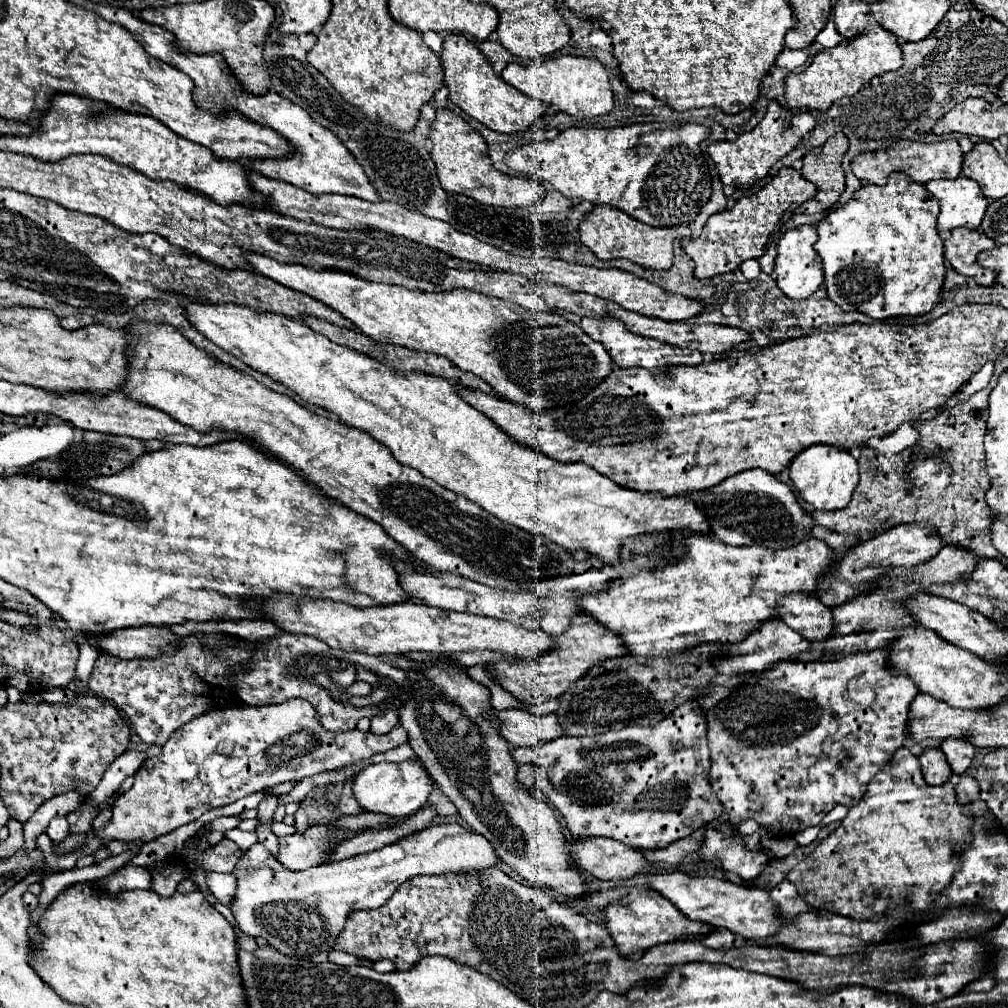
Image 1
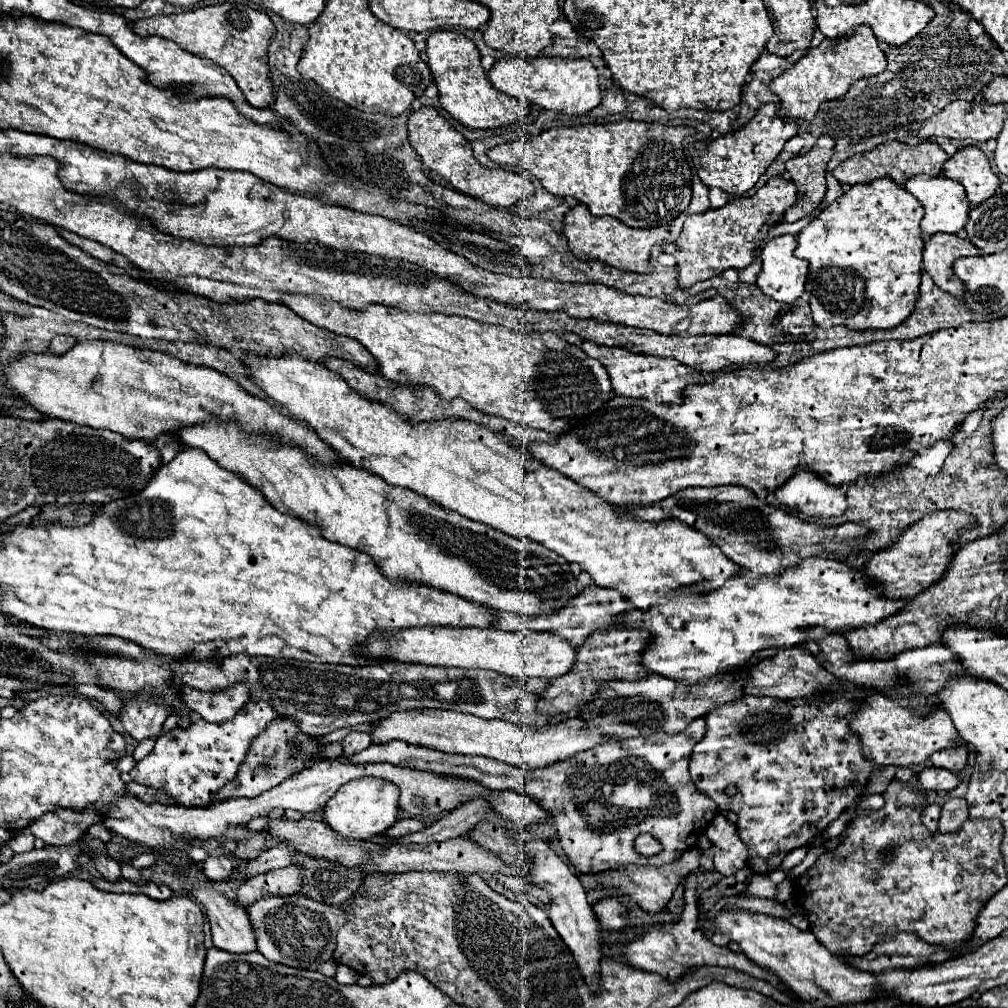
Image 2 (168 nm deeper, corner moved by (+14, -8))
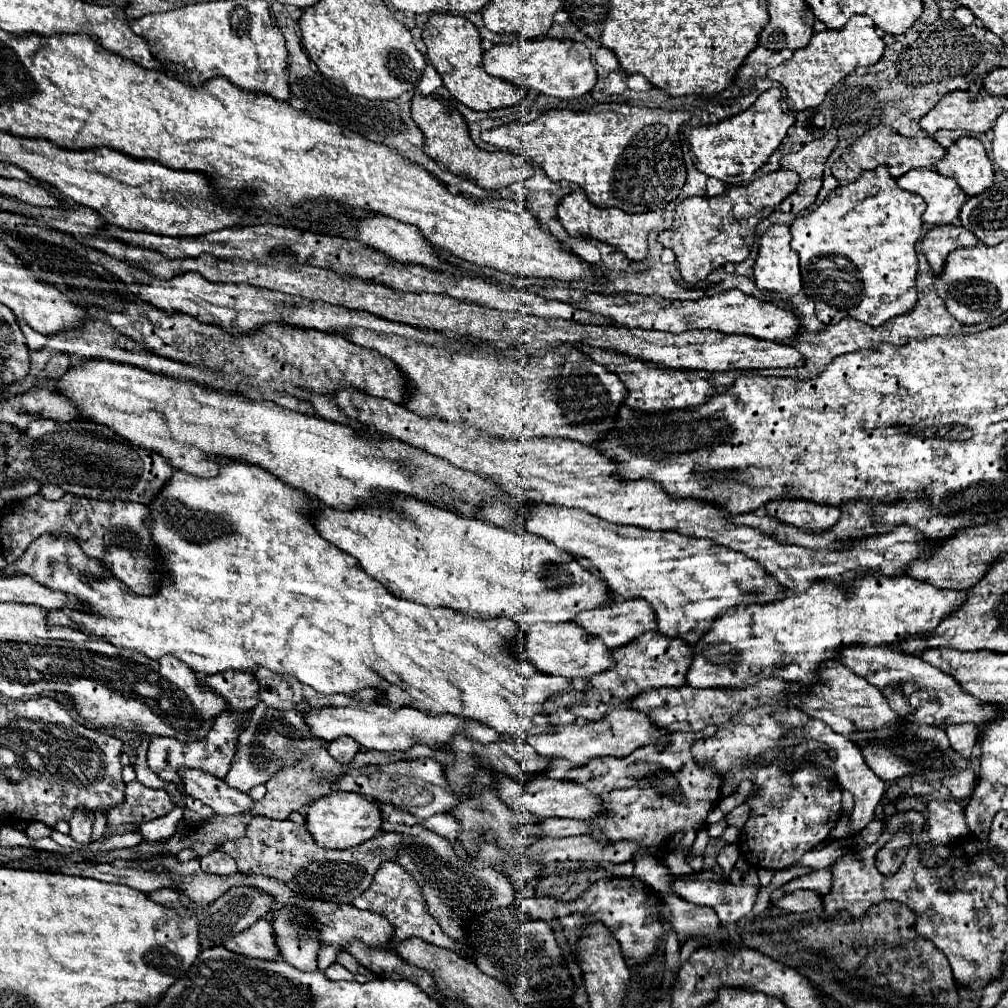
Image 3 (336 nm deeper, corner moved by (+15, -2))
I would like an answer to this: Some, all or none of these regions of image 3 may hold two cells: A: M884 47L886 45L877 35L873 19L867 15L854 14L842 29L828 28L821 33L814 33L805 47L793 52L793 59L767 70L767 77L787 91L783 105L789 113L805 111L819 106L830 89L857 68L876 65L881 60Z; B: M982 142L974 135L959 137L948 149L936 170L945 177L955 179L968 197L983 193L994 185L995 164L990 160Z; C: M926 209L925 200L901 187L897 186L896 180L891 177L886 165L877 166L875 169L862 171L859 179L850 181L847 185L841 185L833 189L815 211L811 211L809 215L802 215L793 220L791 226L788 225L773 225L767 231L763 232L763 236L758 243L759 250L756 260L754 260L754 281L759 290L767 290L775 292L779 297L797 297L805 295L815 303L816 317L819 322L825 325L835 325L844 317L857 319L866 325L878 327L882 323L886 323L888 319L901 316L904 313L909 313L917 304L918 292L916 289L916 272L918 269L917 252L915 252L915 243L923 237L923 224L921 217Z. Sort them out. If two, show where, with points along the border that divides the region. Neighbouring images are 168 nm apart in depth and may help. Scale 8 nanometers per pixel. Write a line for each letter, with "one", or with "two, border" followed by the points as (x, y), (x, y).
A: one
B: one
C: two, border (789, 226), (788, 229), (791, 237), (789, 245), (798, 254), (802, 292)

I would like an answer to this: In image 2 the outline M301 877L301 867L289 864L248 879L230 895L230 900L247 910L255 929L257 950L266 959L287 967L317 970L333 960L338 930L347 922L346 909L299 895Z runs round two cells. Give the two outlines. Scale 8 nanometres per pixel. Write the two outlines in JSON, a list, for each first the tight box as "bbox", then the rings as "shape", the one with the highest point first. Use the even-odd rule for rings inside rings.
[{"bbox":[230,864,302,910],"shape":[[[293,864],[276,870],[256,875],[242,883],[230,900],[239,908],[248,910],[253,902],[264,897],[283,897],[294,895],[301,888],[302,869]]]},{"bbox":[247,893,347,970],"shape":[[[298,893],[264,897],[253,902],[247,913],[255,929],[260,954],[275,963],[304,970],[317,970],[326,961],[333,960],[338,930],[347,922],[344,907],[314,902]]]}]

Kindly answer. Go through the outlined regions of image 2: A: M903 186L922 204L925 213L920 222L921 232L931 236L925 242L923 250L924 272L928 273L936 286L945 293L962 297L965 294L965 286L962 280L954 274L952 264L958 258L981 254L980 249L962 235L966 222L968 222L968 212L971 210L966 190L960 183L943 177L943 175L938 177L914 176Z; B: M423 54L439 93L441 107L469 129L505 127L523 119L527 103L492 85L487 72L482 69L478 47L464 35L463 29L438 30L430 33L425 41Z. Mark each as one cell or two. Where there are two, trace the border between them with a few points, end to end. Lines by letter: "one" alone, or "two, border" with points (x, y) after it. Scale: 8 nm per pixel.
A: two, border (961, 234), (937, 232), (931, 236)
B: one

